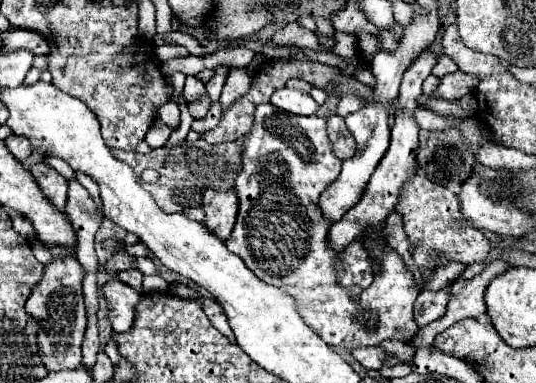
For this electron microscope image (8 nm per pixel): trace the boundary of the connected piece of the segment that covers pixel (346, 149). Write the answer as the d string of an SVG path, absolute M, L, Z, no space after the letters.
M331 115L327 119L327 135L329 135L329 141L333 145L333 153L345 161L345 159L351 159L357 151L357 143L351 135L351 131L345 127L345 121L343 117L339 115Z

